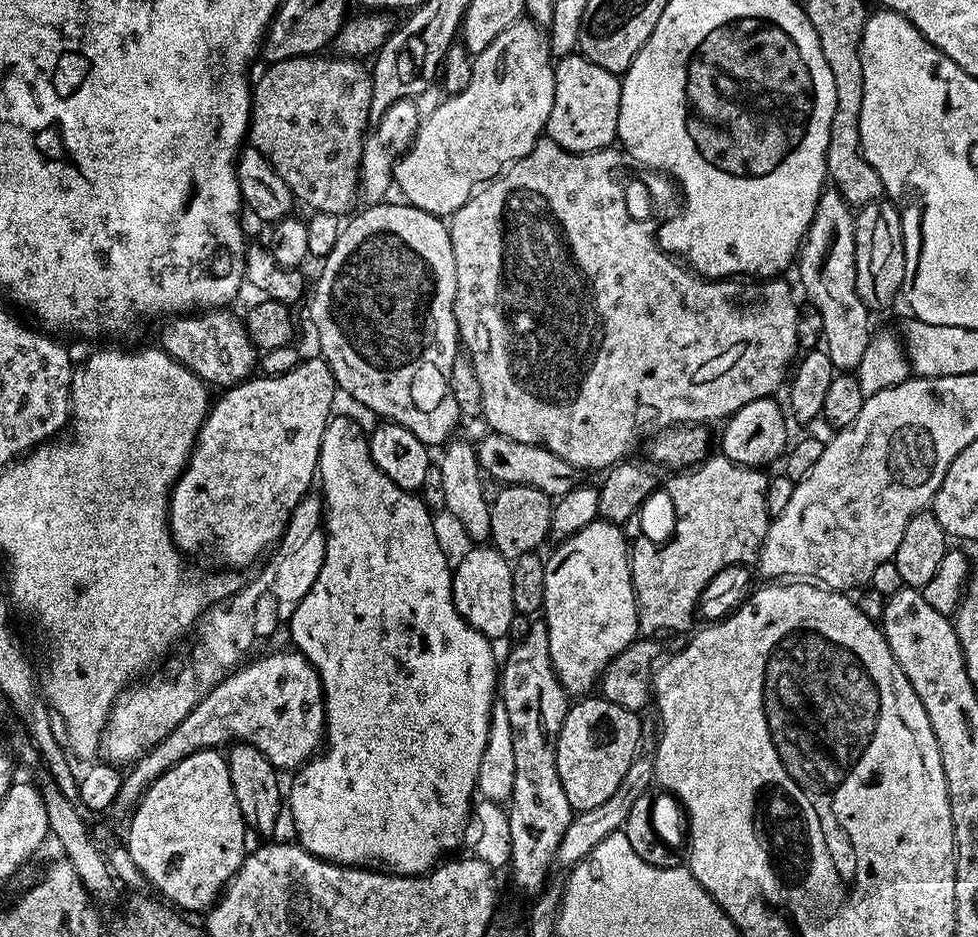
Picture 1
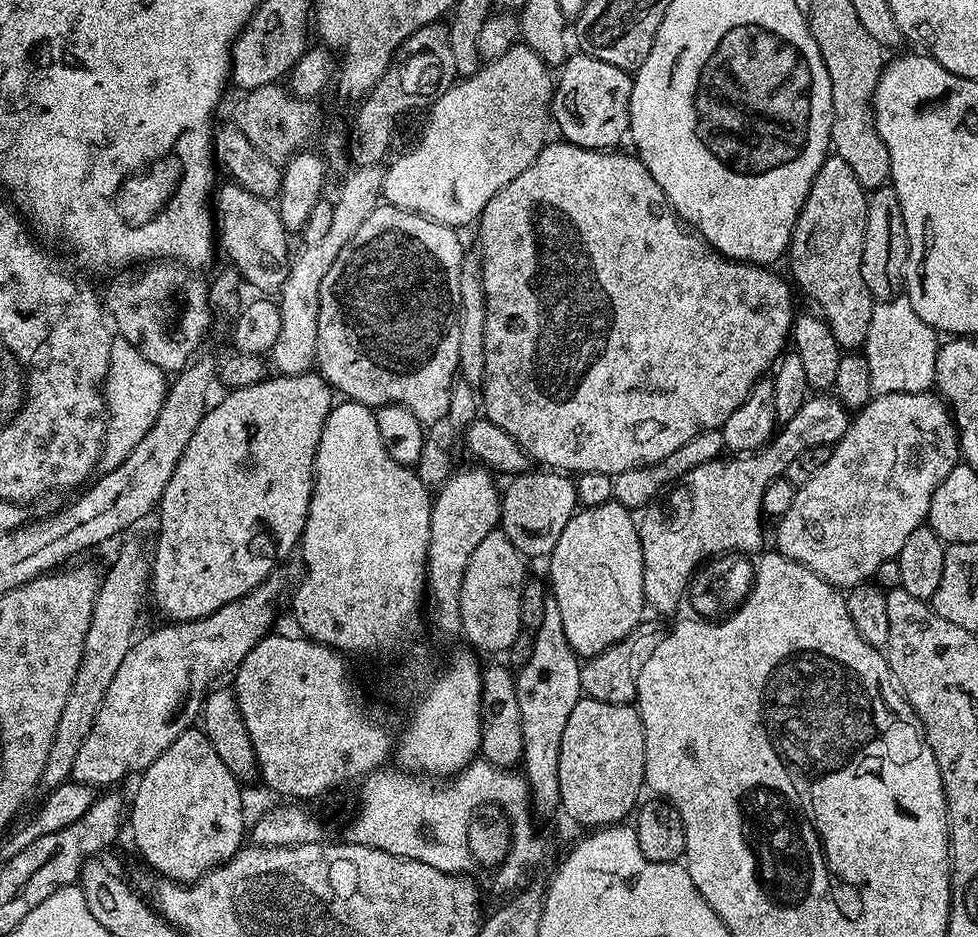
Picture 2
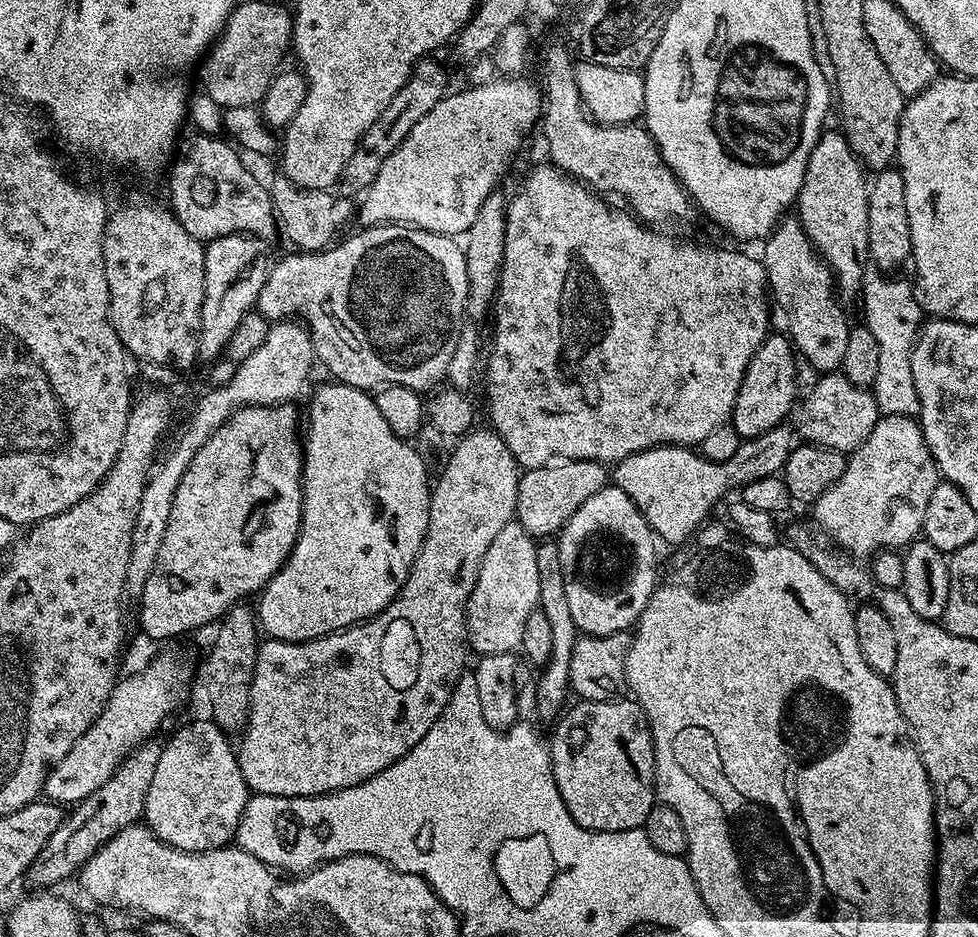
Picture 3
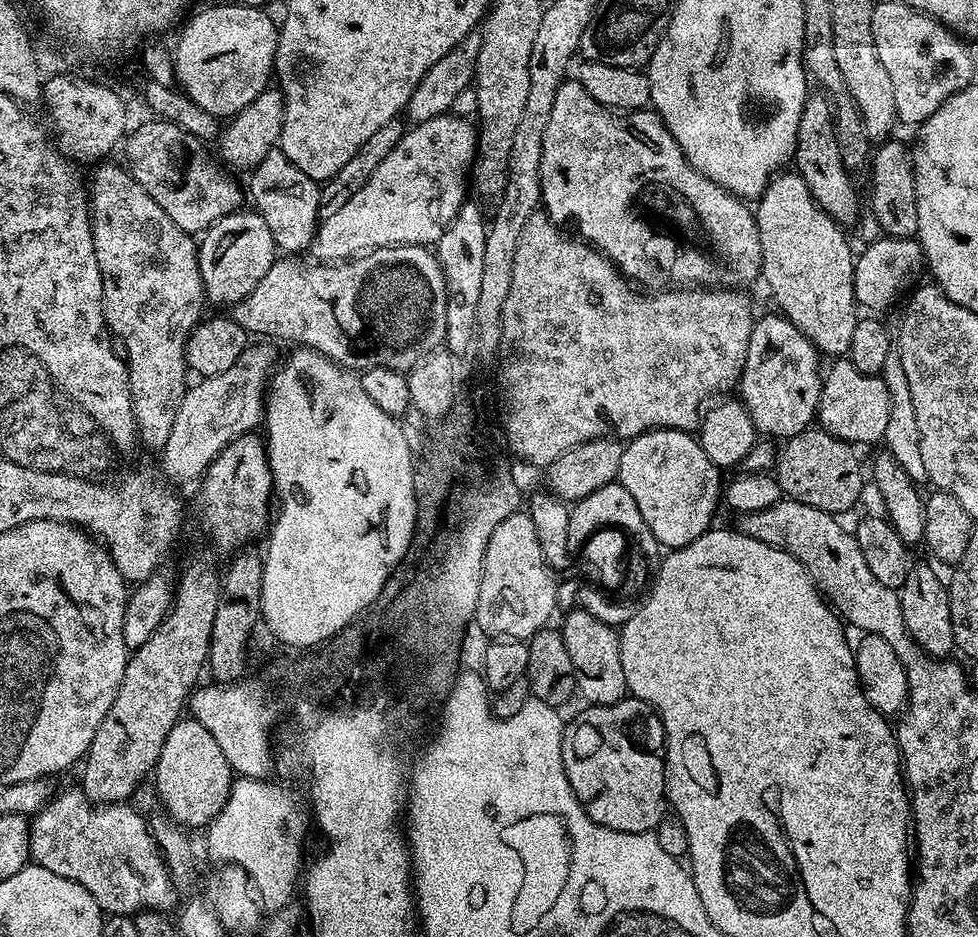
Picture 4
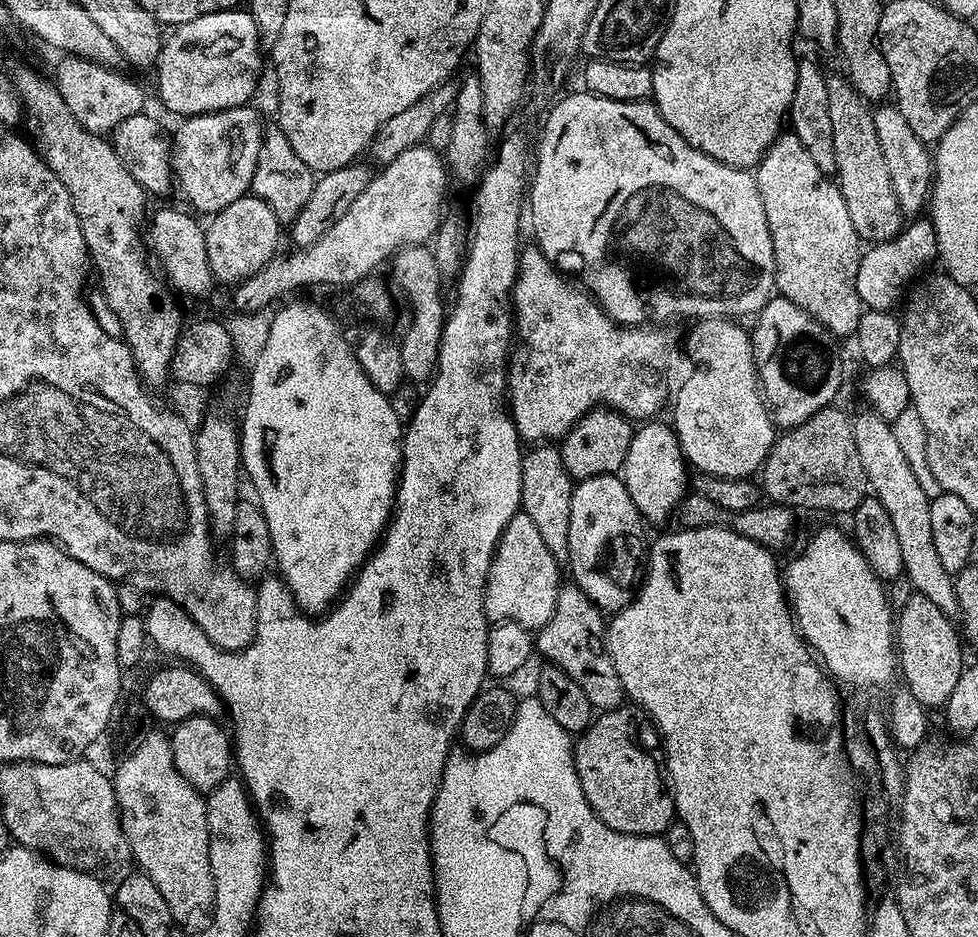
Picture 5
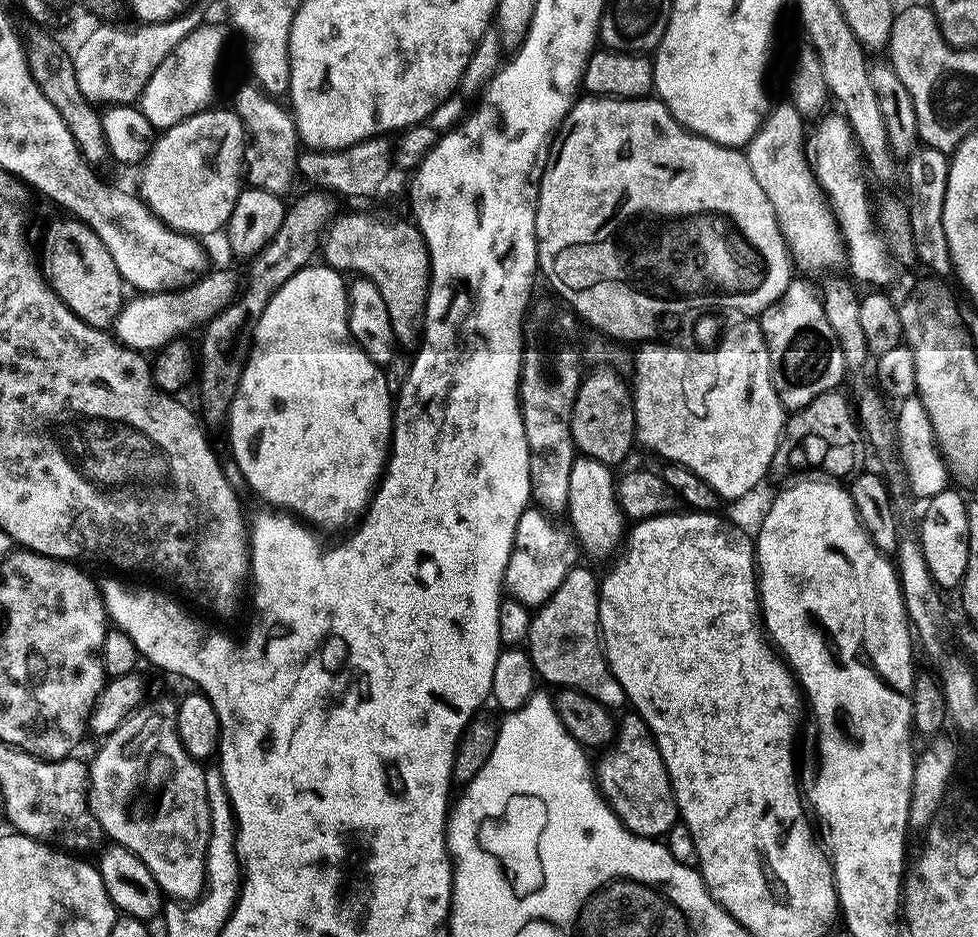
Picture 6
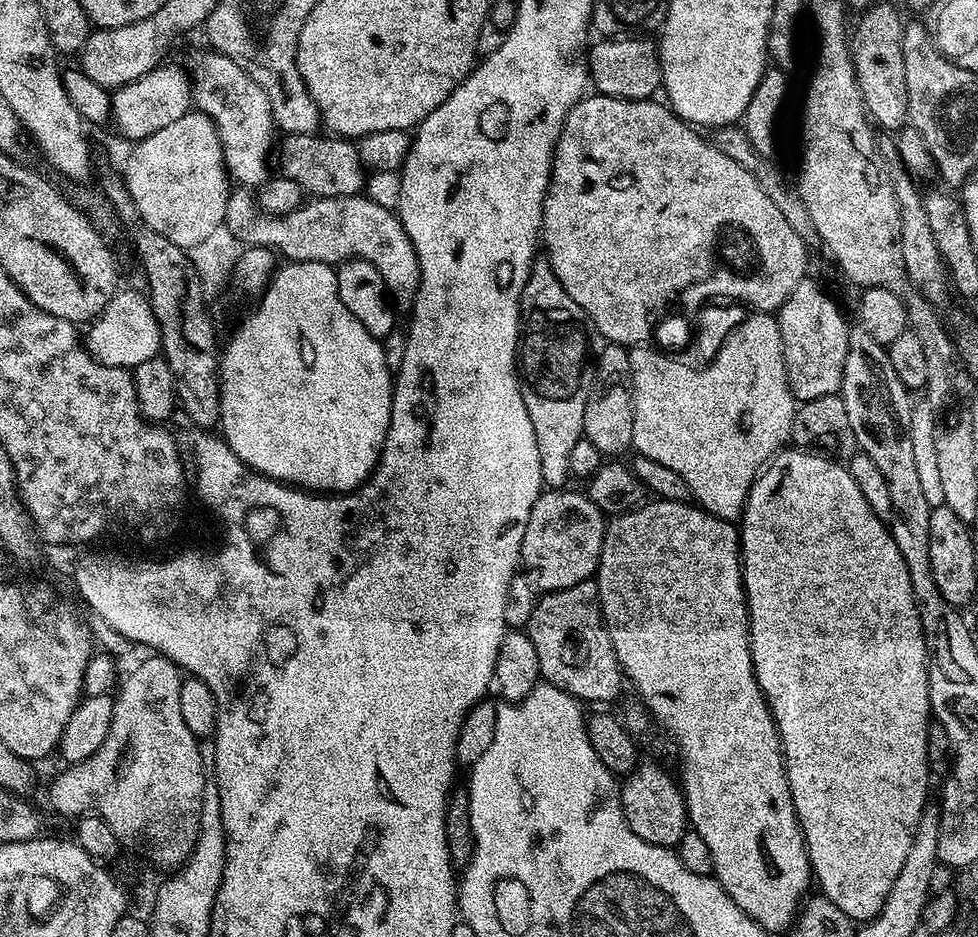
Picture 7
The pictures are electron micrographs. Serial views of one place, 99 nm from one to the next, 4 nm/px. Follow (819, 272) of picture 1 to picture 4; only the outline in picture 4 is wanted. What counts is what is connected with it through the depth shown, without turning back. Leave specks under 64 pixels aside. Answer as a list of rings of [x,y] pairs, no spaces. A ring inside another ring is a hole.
[[[813,91],[804,103],[796,135],[794,168],[806,182],[820,209],[830,219],[841,226],[855,222],[860,212],[860,196],[852,185],[853,173],[844,164],[844,151],[840,148],[836,137],[836,122],[832,119],[832,105],[823,91]]]

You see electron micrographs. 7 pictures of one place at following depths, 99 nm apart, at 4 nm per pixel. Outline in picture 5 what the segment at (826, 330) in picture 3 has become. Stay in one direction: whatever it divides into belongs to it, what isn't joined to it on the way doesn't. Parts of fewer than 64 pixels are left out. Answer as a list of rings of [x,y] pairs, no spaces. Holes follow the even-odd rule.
[[[791,130],[781,131],[776,141],[764,151],[764,157],[755,165],[754,175],[758,194],[762,194],[762,210],[766,210],[766,226],[770,226],[770,242],[774,246],[775,291],[794,302],[794,306],[809,312],[833,336],[851,337],[862,311],[858,290],[855,288],[862,241],[854,230],[854,222],[850,222],[850,210],[846,210],[840,185],[831,175],[818,170],[814,158],[806,154],[806,146],[798,142]]]

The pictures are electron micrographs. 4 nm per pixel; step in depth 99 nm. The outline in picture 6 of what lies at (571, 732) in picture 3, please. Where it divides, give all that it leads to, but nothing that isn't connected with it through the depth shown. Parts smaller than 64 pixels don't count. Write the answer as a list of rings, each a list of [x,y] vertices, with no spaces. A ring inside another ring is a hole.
[[[629,714],[624,721],[620,720],[615,740],[604,754],[600,765],[595,765],[594,779],[616,817],[635,836],[667,837],[668,831],[678,823],[676,791],[672,789],[656,739],[642,717]]]

